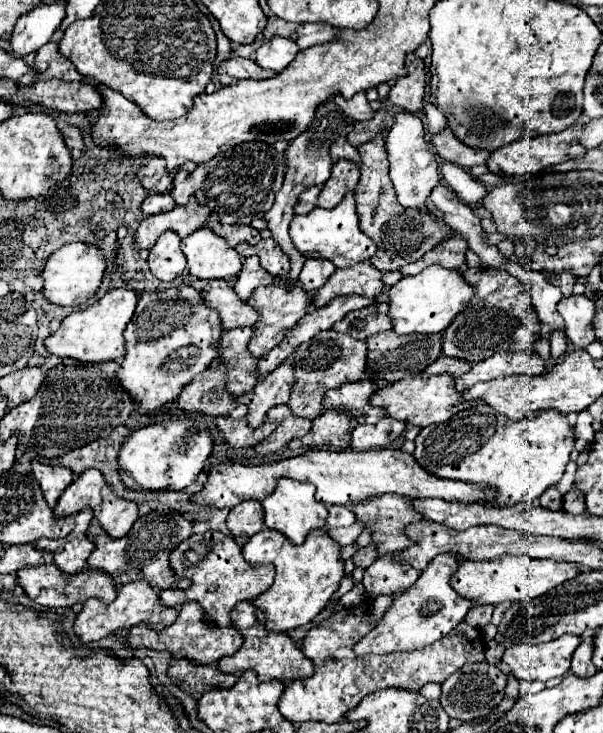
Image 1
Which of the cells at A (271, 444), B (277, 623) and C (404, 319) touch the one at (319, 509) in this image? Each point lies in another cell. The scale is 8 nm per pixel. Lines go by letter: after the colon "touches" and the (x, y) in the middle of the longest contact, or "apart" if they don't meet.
A: apart
B: touches (289, 538)
C: apart

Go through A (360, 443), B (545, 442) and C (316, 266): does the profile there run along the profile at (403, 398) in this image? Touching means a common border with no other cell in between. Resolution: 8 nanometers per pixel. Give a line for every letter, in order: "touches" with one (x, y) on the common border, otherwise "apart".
A: touches (397, 419)
B: touches (438, 422)
C: apart

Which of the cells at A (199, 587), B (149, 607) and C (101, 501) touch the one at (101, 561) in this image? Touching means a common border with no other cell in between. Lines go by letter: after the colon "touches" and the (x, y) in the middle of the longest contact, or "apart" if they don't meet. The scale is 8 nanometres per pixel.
A: touches (174, 571)
B: touches (141, 579)
C: touches (111, 535)

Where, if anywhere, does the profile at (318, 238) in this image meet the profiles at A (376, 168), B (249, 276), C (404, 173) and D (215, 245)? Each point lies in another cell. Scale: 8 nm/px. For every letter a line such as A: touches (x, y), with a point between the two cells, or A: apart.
A: touches (362, 229)
B: apart
C: apart
D: apart

